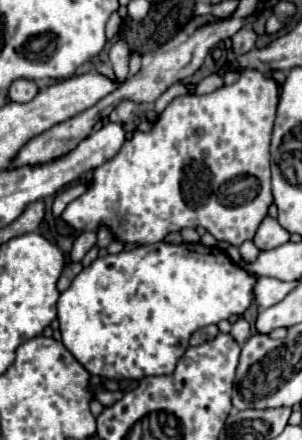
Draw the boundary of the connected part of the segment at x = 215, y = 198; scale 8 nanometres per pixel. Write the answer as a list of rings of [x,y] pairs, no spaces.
[[[244,69],[240,79],[234,85],[224,85],[212,93],[206,95],[196,95],[194,89],[190,87],[186,95],[180,95],[176,99],[172,99],[172,103],[160,113],[160,117],[156,119],[154,127],[146,133],[136,131],[134,137],[130,141],[126,141],[120,151],[108,159],[106,163],[102,163],[96,171],[94,171],[94,179],[92,185],[88,187],[88,191],[84,195],[80,195],[78,199],[74,199],[66,211],[62,213],[62,219],[78,229],[78,231],[98,231],[100,225],[106,225],[116,239],[124,241],[124,243],[158,243],[162,241],[168,233],[172,231],[180,231],[184,227],[204,227],[206,231],[210,231],[214,235],[216,241],[226,241],[230,245],[240,245],[246,239],[254,239],[258,225],[264,221],[264,217],[268,215],[268,207],[274,203],[272,199],[272,191],[270,191],[270,137],[272,137],[272,125],[274,125],[274,117],[276,117],[276,105],[278,105],[278,89],[272,77],[266,77],[258,71],[252,69]]]

